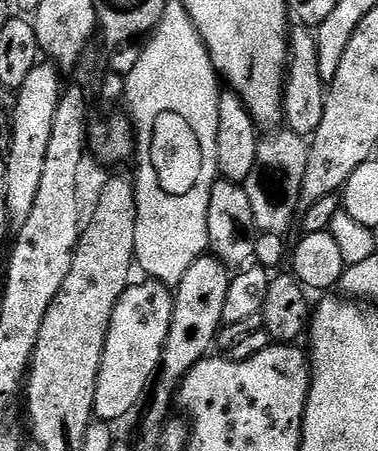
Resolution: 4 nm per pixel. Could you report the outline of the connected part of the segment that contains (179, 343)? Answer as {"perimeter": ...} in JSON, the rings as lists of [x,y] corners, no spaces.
{"perimeter":[[[204,254],[197,262],[193,262],[193,266],[189,266],[189,270],[185,270],[185,274],[179,279],[179,286],[173,292],[175,305],[169,334],[163,347],[163,363],[153,388],[155,401],[152,402],[151,409],[147,412],[147,421],[143,424],[145,431],[154,433],[168,419],[167,411],[170,410],[171,404],[173,408],[173,393],[183,383],[188,370],[197,366],[197,362],[204,359],[210,353],[207,351],[213,348],[215,336],[223,324],[225,294],[229,294],[231,278],[232,273],[227,265],[210,254]]]}

